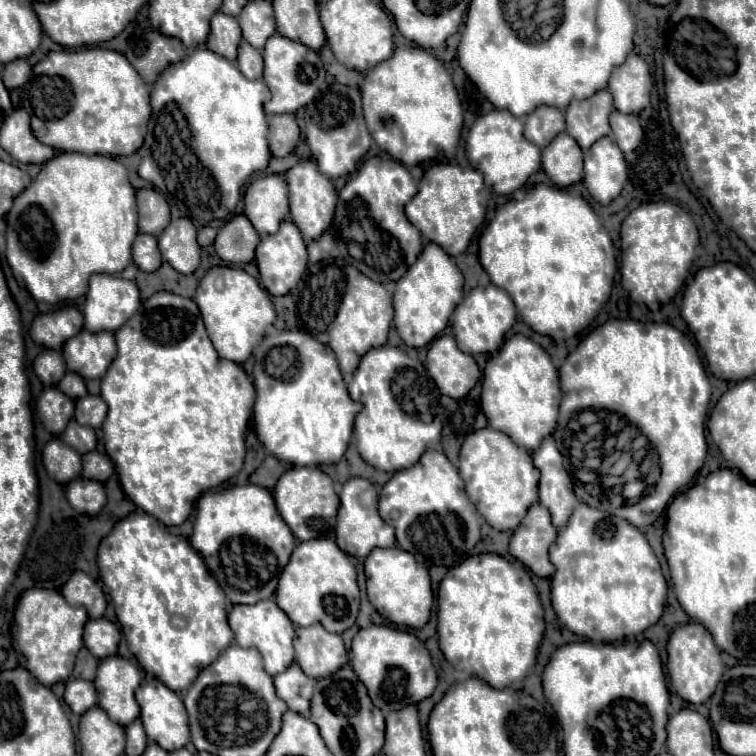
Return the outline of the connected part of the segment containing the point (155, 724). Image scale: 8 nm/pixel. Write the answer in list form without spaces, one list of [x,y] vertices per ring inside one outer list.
[[[150,680],[144,682],[138,690],[136,690],[136,700],[142,708],[142,722],[144,722],[144,730],[148,732],[148,740],[160,744],[164,750],[172,752],[172,750],[180,750],[190,742],[190,728],[188,728],[188,714],[184,708],[184,702],[180,700],[180,696],[176,692],[172,692],[168,686],[164,686],[160,680]]]

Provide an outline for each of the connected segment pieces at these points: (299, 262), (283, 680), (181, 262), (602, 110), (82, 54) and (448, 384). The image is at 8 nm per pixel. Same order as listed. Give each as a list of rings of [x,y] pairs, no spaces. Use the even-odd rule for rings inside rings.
[[[284,220],[284,224],[280,224],[280,232],[276,232],[272,236],[264,236],[256,248],[256,266],[260,272],[260,282],[272,296],[288,294],[300,282],[300,278],[306,270],[306,264],[308,264],[306,244],[304,244],[296,224],[292,224],[288,220]]]
[[[292,662],[288,666],[288,670],[284,670],[282,674],[274,676],[274,686],[276,686],[276,694],[288,704],[290,710],[306,716],[308,708],[310,708],[310,698],[314,692],[314,678],[306,676],[302,672],[302,668]]]
[[[188,218],[172,220],[158,238],[160,252],[170,266],[182,274],[192,274],[200,264],[200,246],[196,242],[196,228]]]
[[[600,90],[586,100],[572,100],[566,108],[566,132],[582,150],[588,150],[596,140],[610,136],[608,118],[612,110],[612,94],[608,90]]]
[[[106,48],[50,52],[34,66],[20,106],[30,114],[40,142],[62,152],[108,156],[134,154],[144,144],[152,114],[146,82],[124,54]]]
[[[442,334],[430,348],[426,368],[442,394],[450,398],[464,398],[478,382],[480,370],[472,356],[456,348],[456,338]]]

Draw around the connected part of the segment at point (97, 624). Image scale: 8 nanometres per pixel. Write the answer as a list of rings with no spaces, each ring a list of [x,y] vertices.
[[[106,618],[88,620],[84,628],[84,644],[96,658],[114,656],[118,652],[120,638],[122,636],[120,636],[118,626]]]

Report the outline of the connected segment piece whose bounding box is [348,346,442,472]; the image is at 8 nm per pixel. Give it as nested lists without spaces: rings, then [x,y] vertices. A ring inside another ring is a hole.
[[[392,346],[372,348],[362,356],[362,362],[354,372],[354,380],[348,384],[348,392],[352,400],[364,404],[364,410],[356,416],[356,424],[354,424],[354,434],[358,438],[358,452],[364,458],[364,462],[384,472],[410,468],[412,464],[416,464],[416,460],[420,460],[420,456],[426,452],[428,446],[440,442],[440,432],[442,432],[440,418],[436,418],[430,424],[416,420],[402,412],[402,408],[398,406],[392,394],[392,378],[396,370],[408,366],[414,366],[414,360],[403,350]]]

